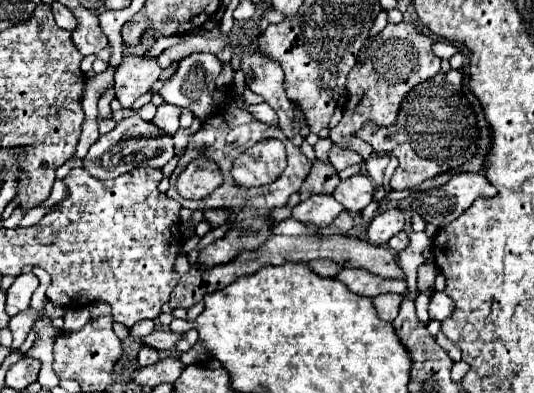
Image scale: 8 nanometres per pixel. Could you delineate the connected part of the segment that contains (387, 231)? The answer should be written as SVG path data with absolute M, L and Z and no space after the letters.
M387 210L383 214L377 214L373 218L373 222L369 224L367 228L367 236L369 236L369 242L371 244L387 244L395 234L399 234L403 230L403 224L405 224L405 218L403 218L403 212L401 210Z

